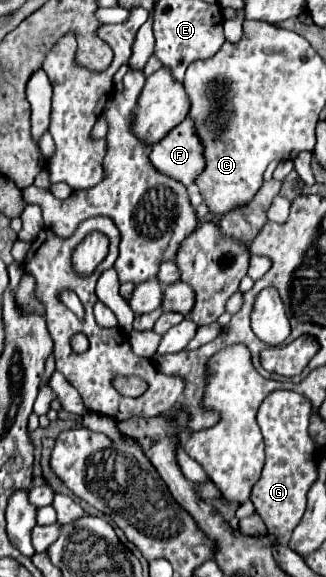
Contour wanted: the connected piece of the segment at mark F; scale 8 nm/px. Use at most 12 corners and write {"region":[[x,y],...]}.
{"region":[[193,122],[151,148],[157,172],[189,186],[205,166]]}

